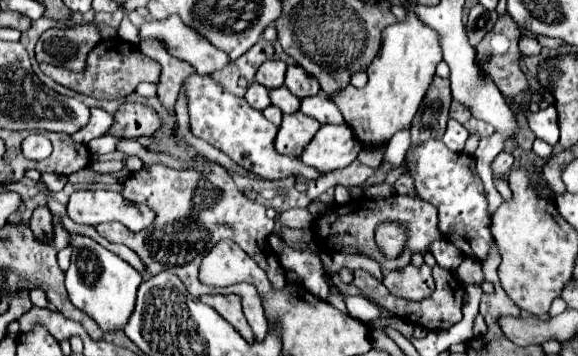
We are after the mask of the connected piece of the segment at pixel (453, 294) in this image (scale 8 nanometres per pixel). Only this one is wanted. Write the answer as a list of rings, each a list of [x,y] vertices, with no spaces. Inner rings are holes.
[[[438,265],[434,267],[434,279],[436,279],[436,291],[422,299],[422,301],[408,301],[408,299],[400,299],[396,295],[392,295],[382,283],[378,283],[372,275],[368,275],[366,271],[354,271],[354,285],[364,293],[368,295],[372,301],[380,303],[384,309],[388,309],[392,315],[404,319],[404,321],[410,321],[412,325],[418,325],[418,327],[426,327],[426,329],[432,329],[432,331],[438,331],[438,329],[448,329],[452,327],[454,323],[458,323],[462,319],[462,299],[464,299],[464,287],[460,285],[460,281],[456,279],[454,273],[450,271],[444,271],[440,269]]]

